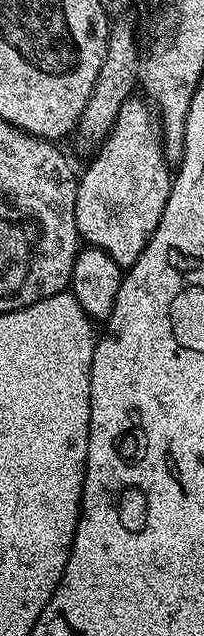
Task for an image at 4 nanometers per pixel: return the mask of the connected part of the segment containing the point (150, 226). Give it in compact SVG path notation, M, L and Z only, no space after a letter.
M133 94L121 106L115 119L115 127L103 141L95 161L87 168L87 173L78 177L75 186L75 221L79 231L79 239L84 245L100 248L126 270L141 258L149 238L157 230L161 222L161 214L165 210L165 202L171 193L172 169L169 167L167 155L163 153L163 138L156 113L152 105L142 95Z

